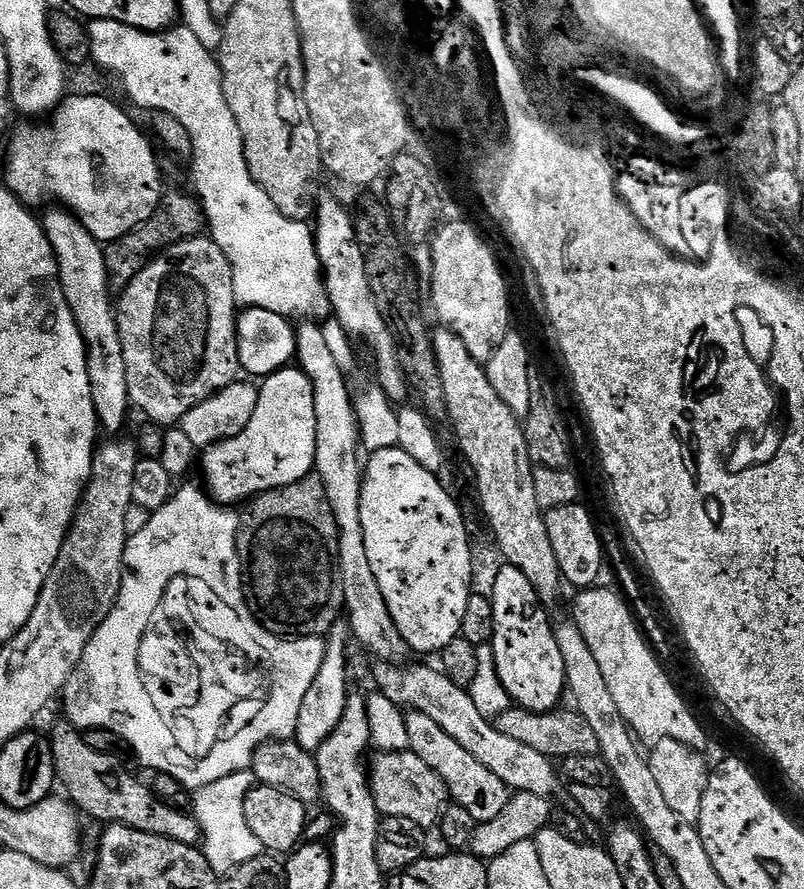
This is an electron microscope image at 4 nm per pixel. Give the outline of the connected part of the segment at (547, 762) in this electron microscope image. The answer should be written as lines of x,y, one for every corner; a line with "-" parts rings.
381,663
379,667
375,687
383,696
390,698
390,702
402,710
421,712
426,714
426,718
438,722
438,726
442,726
442,730
446,730
446,734
450,734
450,738
454,738
454,742
458,742
466,754
474,754
474,758
478,758
486,770
498,774
498,778
502,778
513,793
529,792
549,798
565,795
566,784
557,765
555,768
552,765
555,763
549,757
538,754
538,750
499,732
495,723
474,706
469,693
459,688
439,667
427,668
424,664
414,664
408,668
386,663

